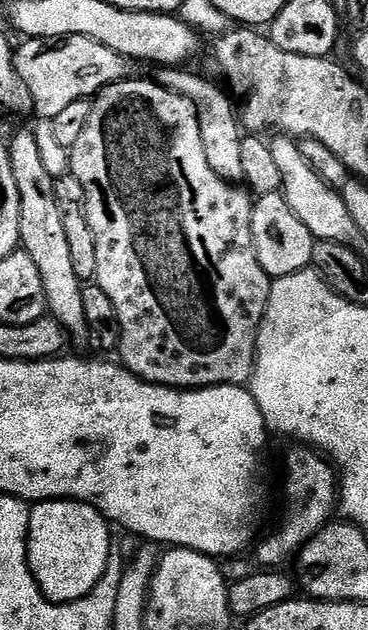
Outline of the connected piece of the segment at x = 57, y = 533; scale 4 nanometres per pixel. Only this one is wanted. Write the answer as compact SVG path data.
M43 500L32 505L29 514L29 569L43 595L52 604L74 603L83 599L104 577L111 541L110 521L89 504L78 500Z

